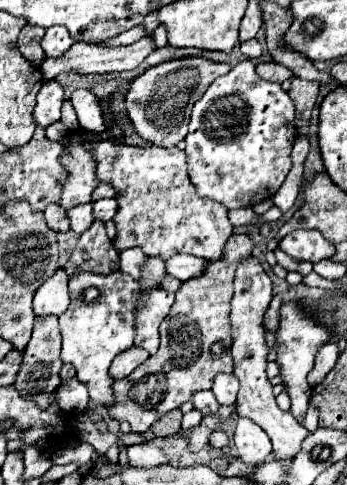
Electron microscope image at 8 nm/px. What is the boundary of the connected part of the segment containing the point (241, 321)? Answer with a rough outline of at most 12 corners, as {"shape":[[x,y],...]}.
{"shape":[[248,256],[232,298],[236,414],[288,462],[308,430],[276,406],[266,378],[272,282]]}

